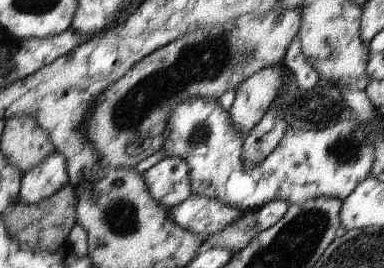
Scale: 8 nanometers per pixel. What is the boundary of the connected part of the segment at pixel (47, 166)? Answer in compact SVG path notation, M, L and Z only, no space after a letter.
M59 153L49 154L39 166L22 174L18 200L36 204L53 196L61 186L69 183L65 158Z

